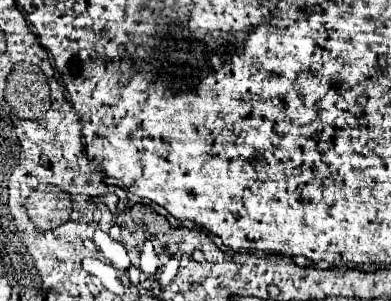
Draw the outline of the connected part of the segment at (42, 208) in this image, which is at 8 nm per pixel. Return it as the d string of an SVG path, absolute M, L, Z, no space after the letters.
M60 182L40 186L40 190L28 198L28 214L32 214L32 222L36 222L36 226L44 226L44 230L68 228L74 212L74 200L70 196L72 190L62 188Z

